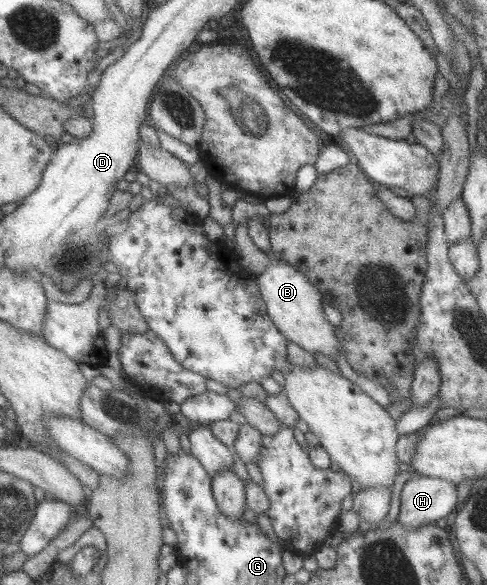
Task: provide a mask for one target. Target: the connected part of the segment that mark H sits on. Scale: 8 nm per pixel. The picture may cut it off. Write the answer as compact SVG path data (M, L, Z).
M408 476L400 491L400 511L396 523L412 530L446 518L456 507L456 488L450 481Z

